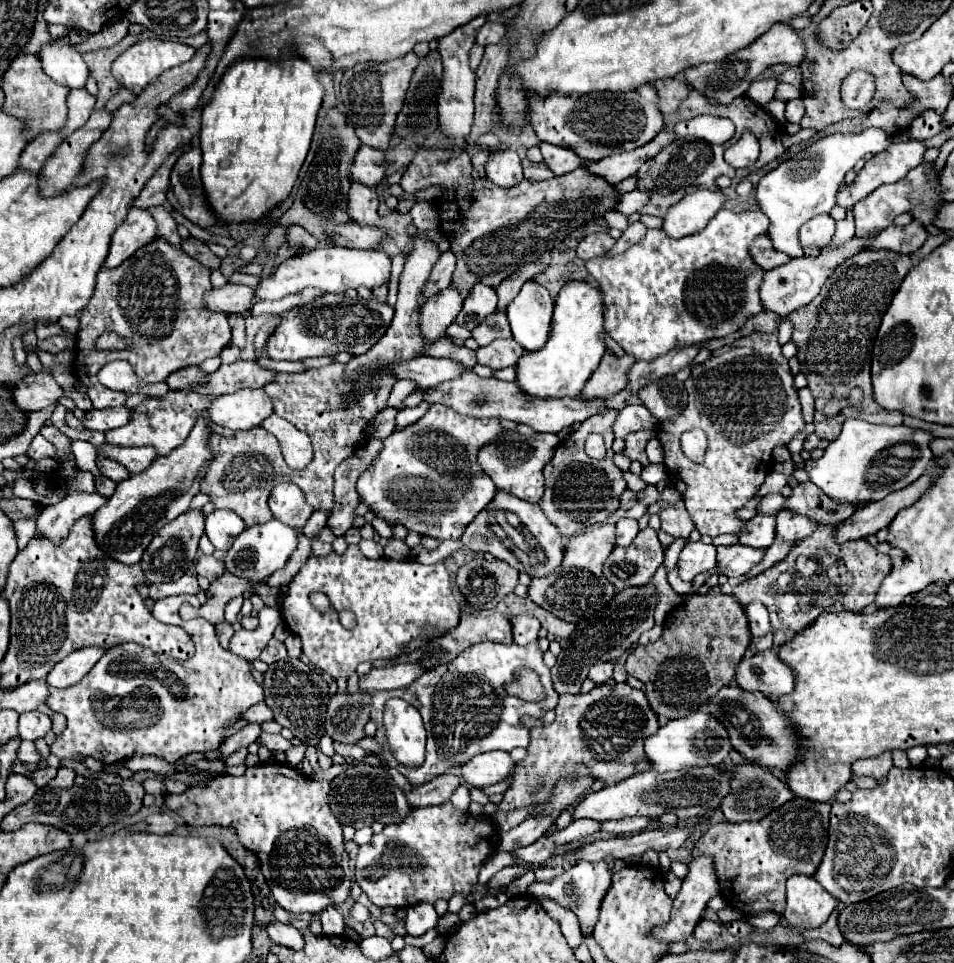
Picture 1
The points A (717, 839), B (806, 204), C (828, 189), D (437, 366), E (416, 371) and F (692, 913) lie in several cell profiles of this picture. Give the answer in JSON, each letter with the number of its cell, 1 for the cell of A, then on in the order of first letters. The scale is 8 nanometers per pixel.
{"A":1,"B":2,"C":2,"D":3,"E":3,"F":4}

